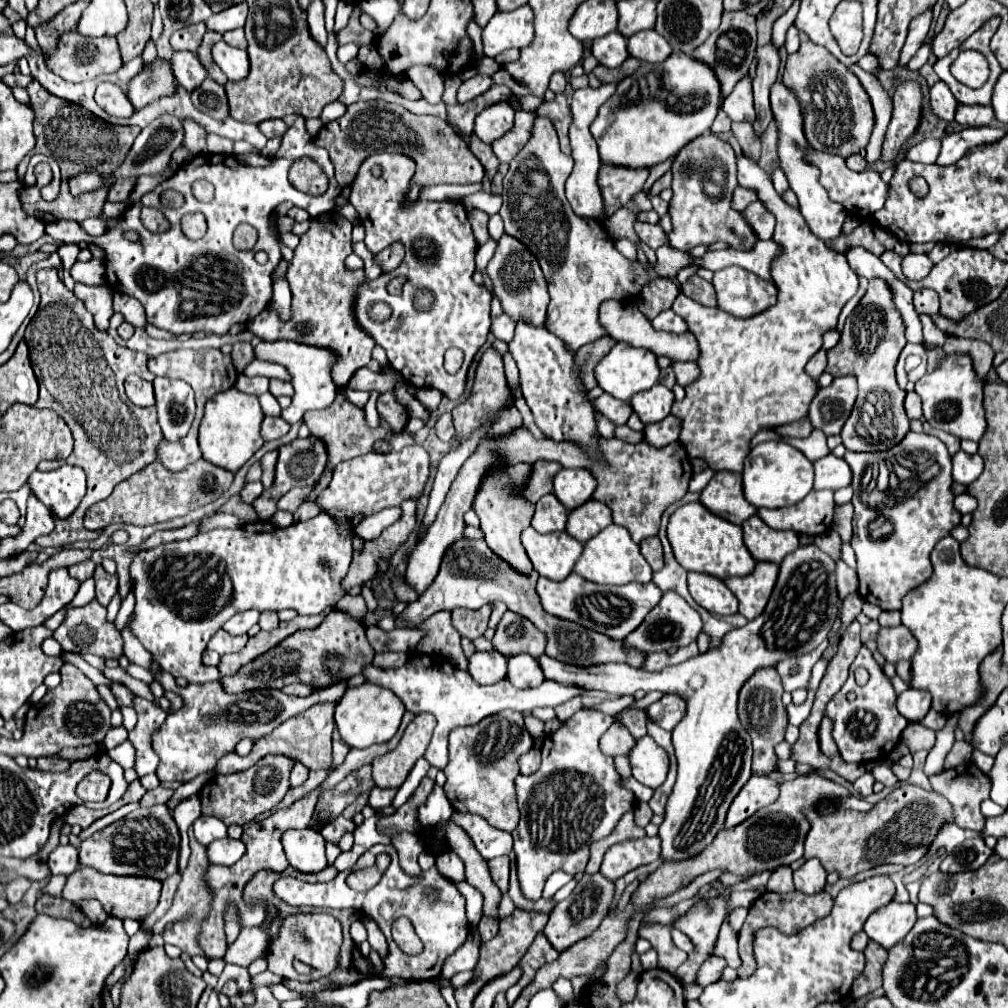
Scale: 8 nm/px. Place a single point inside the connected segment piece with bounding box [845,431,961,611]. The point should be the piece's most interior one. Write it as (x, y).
(888, 567)

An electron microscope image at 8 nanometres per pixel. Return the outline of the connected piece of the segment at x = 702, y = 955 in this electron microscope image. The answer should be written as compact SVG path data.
M709 897L693 905L685 915L679 915L673 921L673 927L683 931L695 945L687 961L677 969L677 979L681 983L693 983L697 979L699 967L711 957L717 941L717 931L727 913L727 897Z

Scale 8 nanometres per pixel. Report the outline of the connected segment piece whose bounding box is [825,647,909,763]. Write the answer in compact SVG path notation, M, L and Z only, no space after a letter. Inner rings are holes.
M861 647L857 659L851 665L849 671L849 679L845 681L845 685L839 689L839 693L835 693L835 697L827 703L825 709L825 717L829 717L833 721L833 741L839 747L839 755L843 761L847 763L867 763L867 761L875 761L875 759L883 759L885 755L889 755L895 745L901 739L903 729L909 725L909 721L899 715L897 707L895 707L895 691L891 681L887 679L887 675L883 673L883 669L875 663L873 655L869 649ZM857 667L865 667L869 671L869 681L865 687L859 687L855 683L855 669ZM847 693L853 693L855 699L849 701Z

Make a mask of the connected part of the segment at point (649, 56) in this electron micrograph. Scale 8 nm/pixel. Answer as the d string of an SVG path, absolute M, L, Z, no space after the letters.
M655 29L631 35L627 39L627 51L631 57L647 63L661 63L673 53L671 45Z

